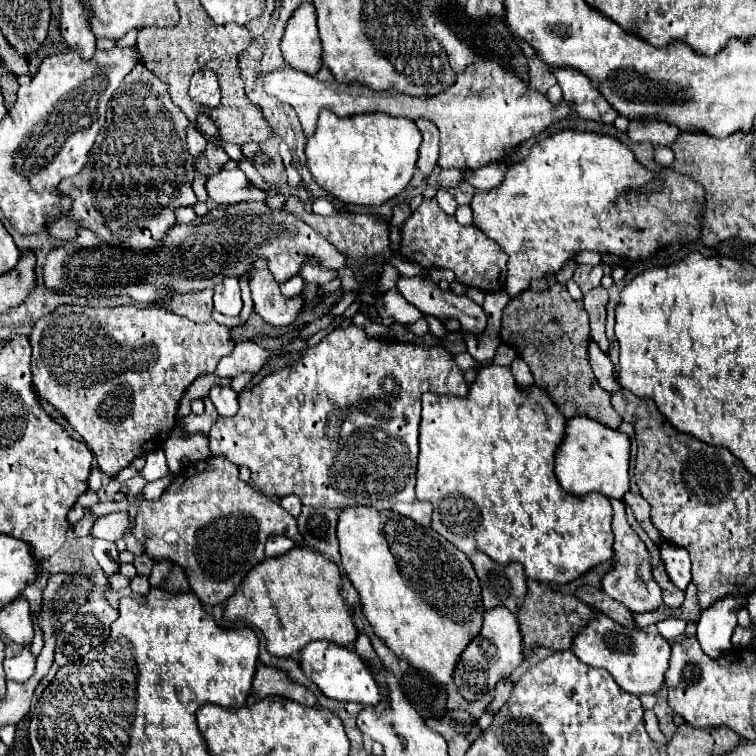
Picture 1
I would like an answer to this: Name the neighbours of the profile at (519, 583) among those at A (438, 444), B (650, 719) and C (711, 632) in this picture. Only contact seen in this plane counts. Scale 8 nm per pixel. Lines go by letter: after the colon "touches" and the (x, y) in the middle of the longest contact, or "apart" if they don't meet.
A: touches (500, 562)
B: apart
C: apart

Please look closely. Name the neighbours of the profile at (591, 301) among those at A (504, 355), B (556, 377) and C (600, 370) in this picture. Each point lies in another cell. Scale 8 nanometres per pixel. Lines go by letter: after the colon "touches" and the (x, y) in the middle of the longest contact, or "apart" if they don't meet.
A: apart
B: touches (588, 320)
C: touches (599, 346)

